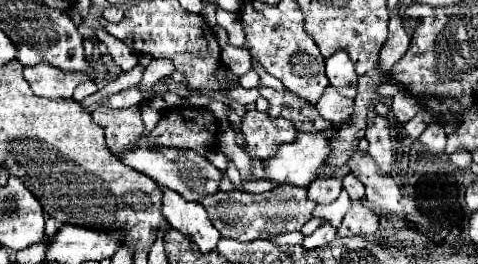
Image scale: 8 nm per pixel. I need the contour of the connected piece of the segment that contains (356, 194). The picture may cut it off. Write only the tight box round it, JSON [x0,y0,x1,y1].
[344,173,364,201]

